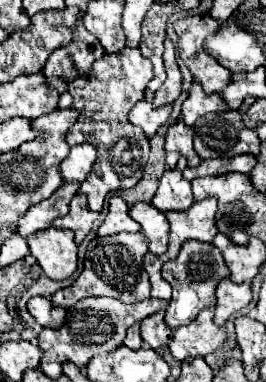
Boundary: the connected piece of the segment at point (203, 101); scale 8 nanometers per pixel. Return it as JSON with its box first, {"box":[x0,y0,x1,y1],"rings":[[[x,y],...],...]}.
{"box":[183,82,227,126],"rings":[[[193,82],[187,100],[183,102],[183,122],[187,126],[193,126],[201,116],[209,112],[223,112],[227,110],[227,104],[221,100],[221,94],[205,94],[203,88],[199,88],[197,82]]]}

